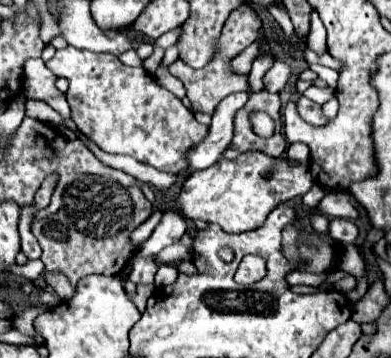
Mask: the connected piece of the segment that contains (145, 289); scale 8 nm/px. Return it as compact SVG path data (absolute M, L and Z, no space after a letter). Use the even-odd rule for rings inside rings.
M138 285L134 294L126 294L135 303L140 313L143 313L146 308L147 300L154 294L152 290L155 290L154 285Z

